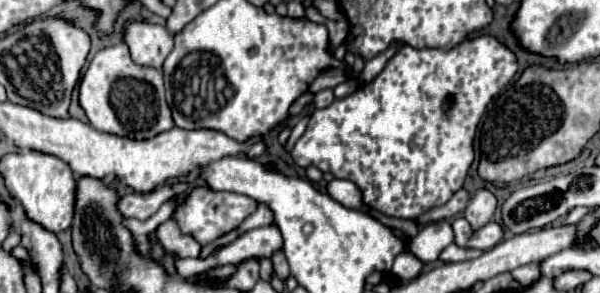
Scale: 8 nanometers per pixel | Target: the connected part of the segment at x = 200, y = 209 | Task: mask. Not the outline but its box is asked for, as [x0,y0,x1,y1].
[172,186,258,246]

